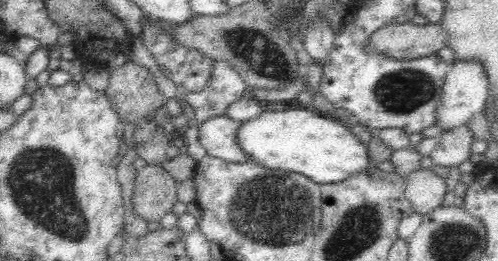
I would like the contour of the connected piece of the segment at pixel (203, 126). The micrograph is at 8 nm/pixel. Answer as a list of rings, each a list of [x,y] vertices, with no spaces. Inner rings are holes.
[[[224,115],[207,119],[198,125],[198,140],[206,153],[227,162],[248,162],[248,156],[238,148],[236,129],[239,121]]]

